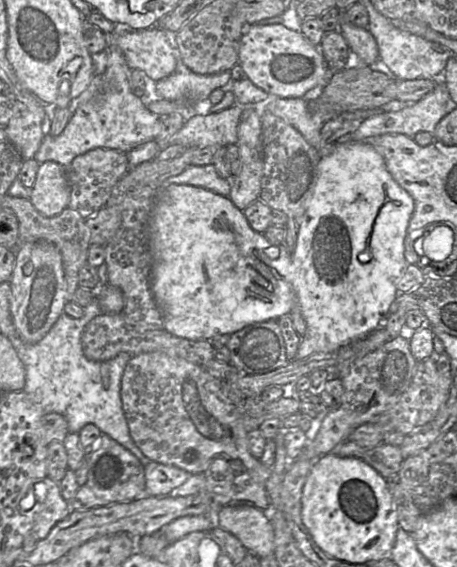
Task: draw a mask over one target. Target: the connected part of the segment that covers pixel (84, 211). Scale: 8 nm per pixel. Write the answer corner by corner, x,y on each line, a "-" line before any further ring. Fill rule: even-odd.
95,148
76,156
67,167
70,185
68,208
76,211
84,219
93,216
105,206
112,189
130,167
126,153
115,149

